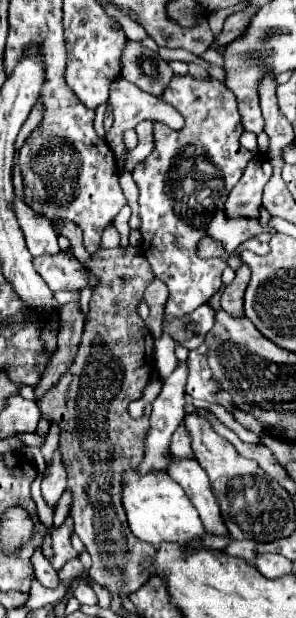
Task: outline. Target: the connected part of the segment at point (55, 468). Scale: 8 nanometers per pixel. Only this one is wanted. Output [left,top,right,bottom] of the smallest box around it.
[42,450,64,510]

